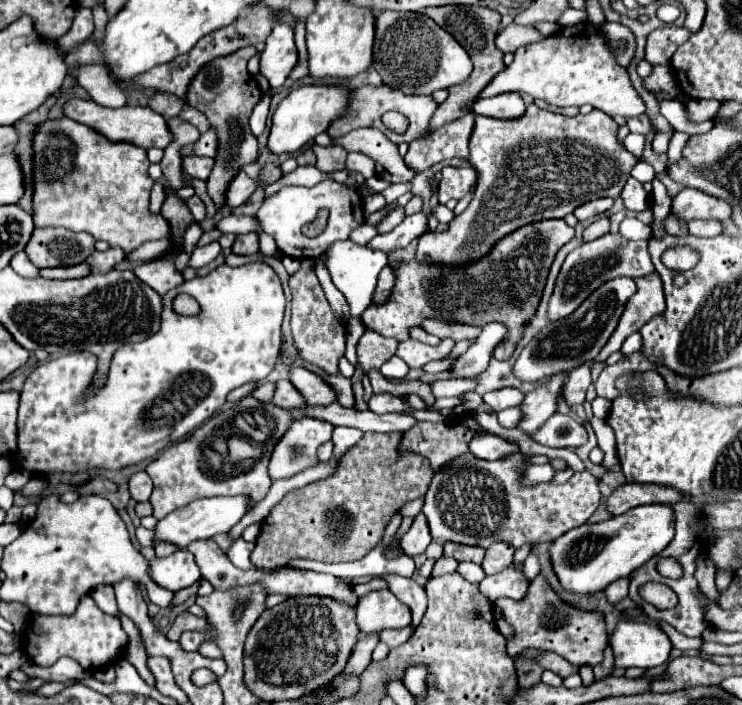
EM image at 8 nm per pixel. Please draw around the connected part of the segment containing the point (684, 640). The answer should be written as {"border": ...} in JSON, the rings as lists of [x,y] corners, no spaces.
{"border":[[[660,623],[662,625],[662,629],[666,631],[666,635],[670,637],[670,641],[672,641],[672,645],[674,647],[680,647],[680,650],[686,651],[686,650],[698,650],[700,646],[702,645],[702,638],[690,638],[687,637],[681,633],[678,633],[676,629],[672,629],[670,625],[666,625],[666,623]]]}

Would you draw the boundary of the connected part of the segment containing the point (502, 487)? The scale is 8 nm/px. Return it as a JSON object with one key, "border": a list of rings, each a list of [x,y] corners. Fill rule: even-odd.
{"border":[[[516,451],[504,459],[486,461],[464,453],[438,469],[422,507],[432,537],[440,543],[454,541],[482,549],[504,541],[518,549],[524,543],[536,545],[552,541],[568,529],[584,525],[600,505],[600,489],[594,475],[582,471],[574,473],[568,483],[562,485],[538,483],[528,487],[522,483],[530,467],[528,457],[530,455]]]}

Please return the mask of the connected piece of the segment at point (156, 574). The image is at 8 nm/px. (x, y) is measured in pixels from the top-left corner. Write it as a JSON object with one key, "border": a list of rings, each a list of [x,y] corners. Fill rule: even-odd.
{"border":[[[142,547],[140,553],[150,561],[150,573],[156,583],[170,591],[178,591],[196,583],[202,575],[188,549],[178,549],[166,559],[156,559],[152,547]]]}

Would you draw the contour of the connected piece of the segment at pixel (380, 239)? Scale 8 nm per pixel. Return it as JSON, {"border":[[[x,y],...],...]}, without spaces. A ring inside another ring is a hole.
{"border":[[[416,213],[416,215],[406,217],[394,231],[390,231],[386,235],[376,235],[368,243],[368,247],[370,249],[380,249],[380,251],[384,251],[388,255],[388,253],[392,253],[396,249],[408,247],[408,243],[412,239],[416,239],[418,235],[422,235],[422,231],[428,231],[428,221],[426,221],[426,215]]]}

